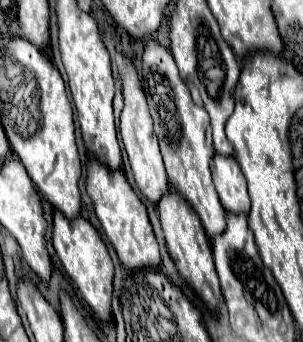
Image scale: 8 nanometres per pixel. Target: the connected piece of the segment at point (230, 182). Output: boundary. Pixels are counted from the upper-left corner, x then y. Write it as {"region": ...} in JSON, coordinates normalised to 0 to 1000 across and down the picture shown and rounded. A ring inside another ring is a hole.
{"region":[[[703,456],[696,480],[703,532],[729,596],[749,620],[822,620],[822,573],[815,573],[815,532],[809,515],[769,456]]]}

